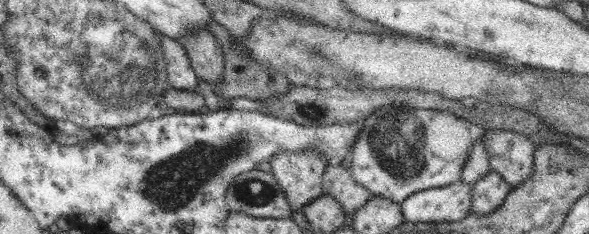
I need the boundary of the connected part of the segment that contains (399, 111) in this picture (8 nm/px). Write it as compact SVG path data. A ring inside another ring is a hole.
M395 102L385 104L361 121L361 130L352 147L351 176L355 182L365 186L372 196L381 196L397 204L413 193L461 181L463 167L475 142L469 126L469 121L449 111L406 107Z

